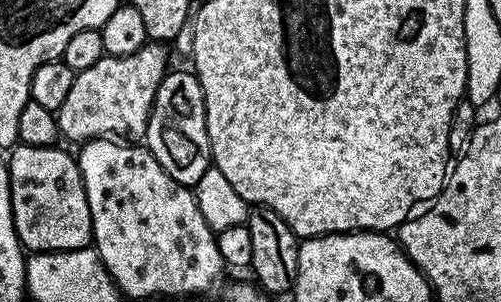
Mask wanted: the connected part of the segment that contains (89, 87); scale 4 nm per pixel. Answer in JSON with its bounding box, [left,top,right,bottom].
[55,44,169,144]

